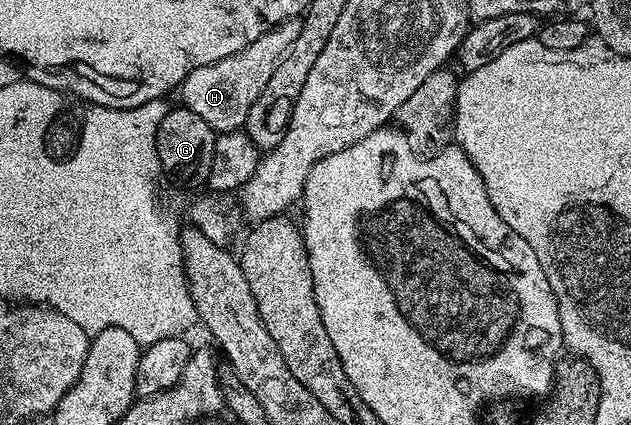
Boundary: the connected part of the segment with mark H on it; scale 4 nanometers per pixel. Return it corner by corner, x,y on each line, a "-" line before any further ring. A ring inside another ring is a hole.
301,18
283,20
283,24
263,32
259,40
251,40
251,44
235,52
235,56
227,56
210,66
195,68
181,81
179,87
179,95
185,101
182,102
184,109
207,120
207,124
211,124
211,128
218,132
242,129
247,120
247,112
251,112
251,104
259,100
275,68
287,60
287,52
291,52
291,44
295,44
300,27

